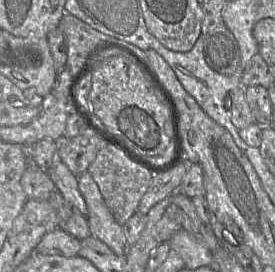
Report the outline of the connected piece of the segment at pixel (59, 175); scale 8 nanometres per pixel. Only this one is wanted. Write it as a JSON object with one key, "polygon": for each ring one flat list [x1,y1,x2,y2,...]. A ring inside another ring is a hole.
{"polygon":[[58,157,52,165,49,175,55,184,56,190,69,204,86,217,88,210,85,200,78,189,77,176,71,173]]}

